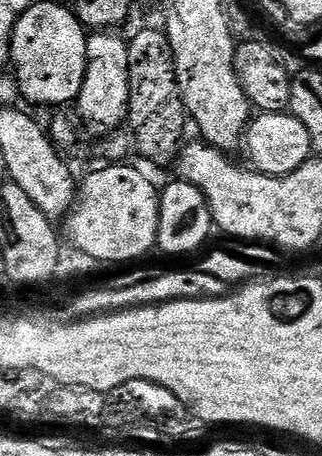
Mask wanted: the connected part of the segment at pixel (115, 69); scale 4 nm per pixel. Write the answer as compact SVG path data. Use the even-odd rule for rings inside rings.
M93 31L88 34L87 67L83 75L83 87L79 91L75 108L81 116L80 124L93 133L112 135L129 119L129 42L117 31Z

